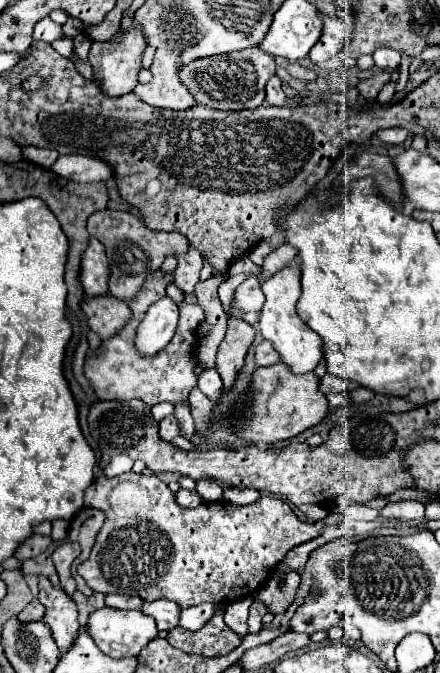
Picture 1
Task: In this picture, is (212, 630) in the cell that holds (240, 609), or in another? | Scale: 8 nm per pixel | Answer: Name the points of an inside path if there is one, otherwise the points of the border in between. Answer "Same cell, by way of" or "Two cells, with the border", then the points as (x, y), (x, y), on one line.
Two cells, with the border (224, 610), (225, 625), (227, 625), (227, 627), (231, 629), (232, 632), (237, 633), (237, 635), (239, 635), (239, 637), (242, 638)

